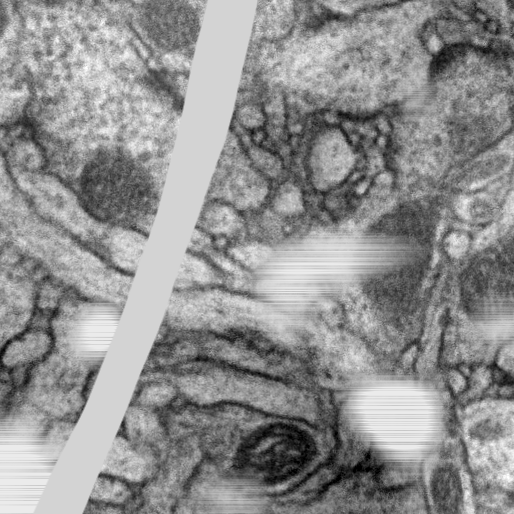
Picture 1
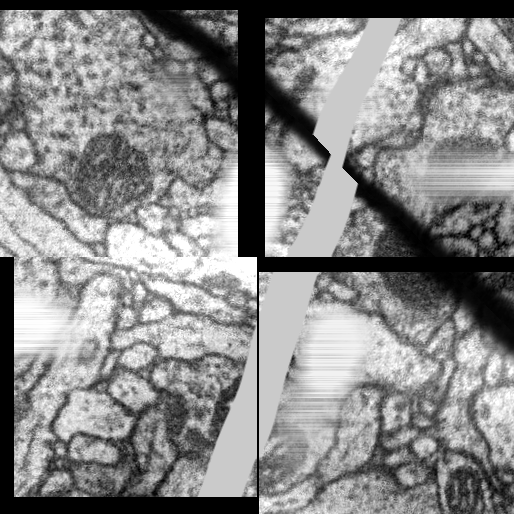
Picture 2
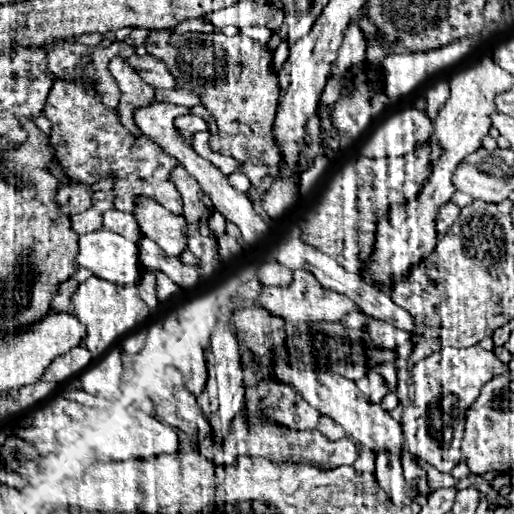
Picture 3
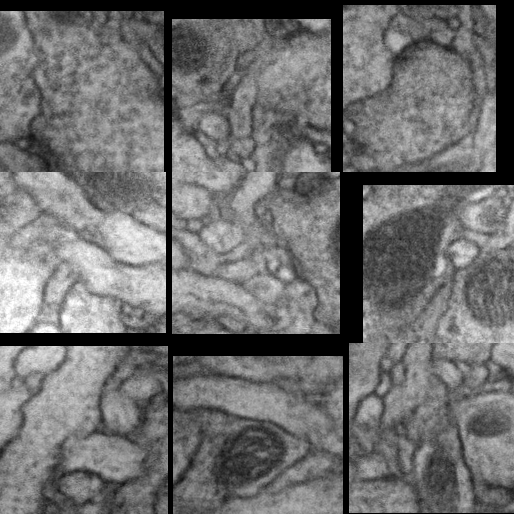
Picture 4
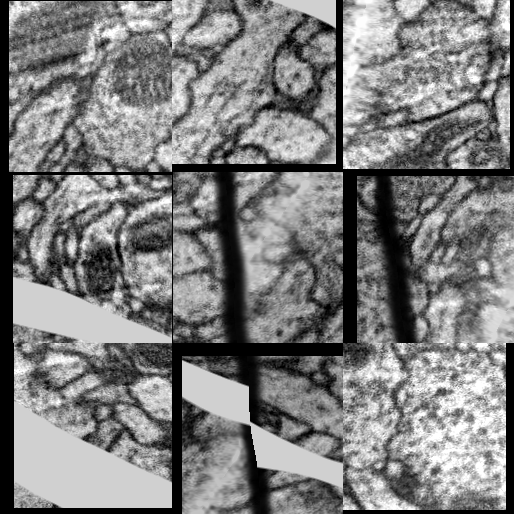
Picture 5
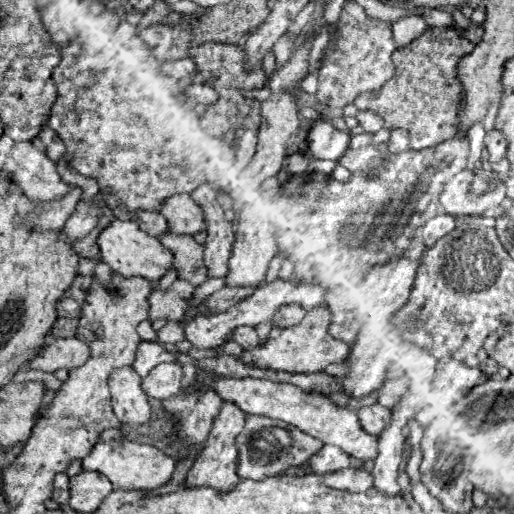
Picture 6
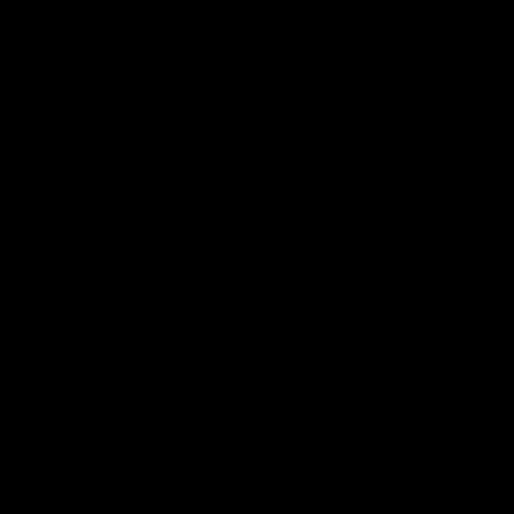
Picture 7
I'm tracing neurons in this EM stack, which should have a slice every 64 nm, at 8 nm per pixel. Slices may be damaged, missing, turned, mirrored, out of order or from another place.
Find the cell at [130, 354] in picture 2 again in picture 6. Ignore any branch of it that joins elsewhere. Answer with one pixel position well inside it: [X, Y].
[164, 382]

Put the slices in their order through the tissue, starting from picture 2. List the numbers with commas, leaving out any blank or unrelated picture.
2, 1, 4, 5, 6, 3

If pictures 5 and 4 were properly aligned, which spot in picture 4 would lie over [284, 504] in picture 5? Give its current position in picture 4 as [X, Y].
[301, 499]

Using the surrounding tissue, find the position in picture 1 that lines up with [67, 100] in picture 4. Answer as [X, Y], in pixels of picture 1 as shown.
[59, 85]

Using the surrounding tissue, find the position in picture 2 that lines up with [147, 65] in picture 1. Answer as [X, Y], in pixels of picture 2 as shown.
[151, 53]

